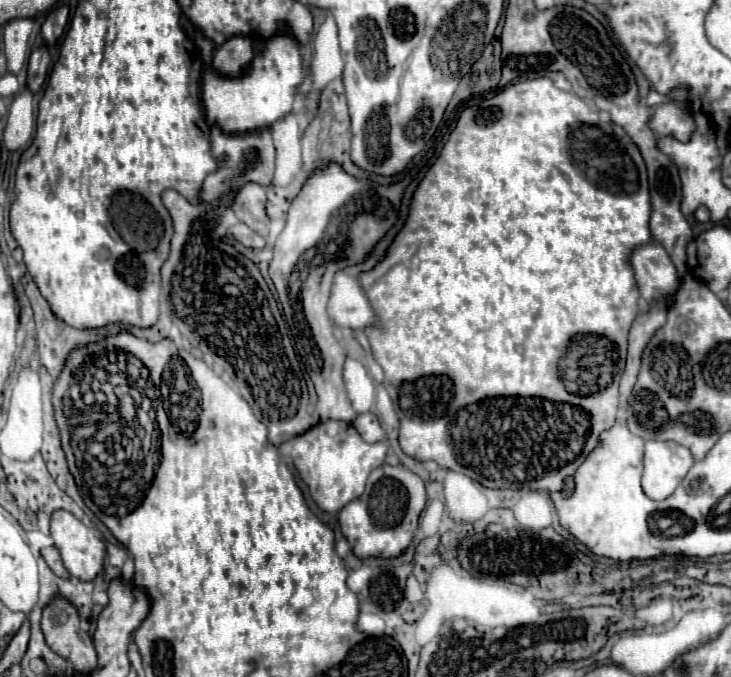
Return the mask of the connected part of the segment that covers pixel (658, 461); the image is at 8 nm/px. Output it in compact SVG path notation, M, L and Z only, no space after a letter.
M646 441L644 475L642 475L644 493L654 501L670 497L692 465L694 459L690 451L680 443Z

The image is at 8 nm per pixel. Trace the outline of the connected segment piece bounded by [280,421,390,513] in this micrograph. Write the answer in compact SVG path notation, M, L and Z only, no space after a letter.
M344 421L318 423L304 431L304 435L296 435L296 439L288 439L288 443L280 445L280 453L292 459L300 479L310 489L310 497L326 513L338 513L346 503L362 495L370 471L382 465L388 449L386 441L366 443L354 425Z

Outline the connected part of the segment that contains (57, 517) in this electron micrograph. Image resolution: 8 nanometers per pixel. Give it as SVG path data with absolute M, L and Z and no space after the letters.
M54 511L50 535L62 555L68 573L80 581L92 581L104 569L106 545L80 519L68 511Z

